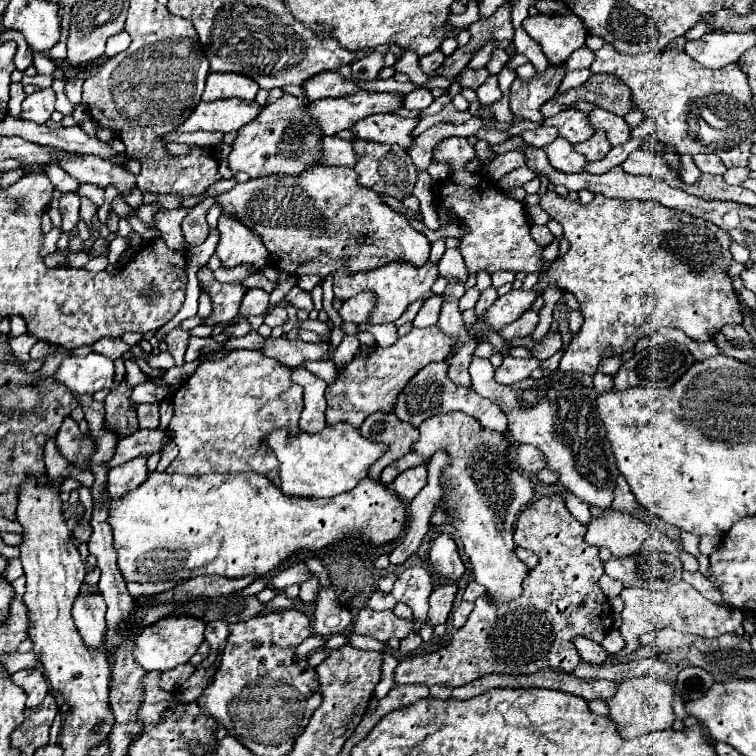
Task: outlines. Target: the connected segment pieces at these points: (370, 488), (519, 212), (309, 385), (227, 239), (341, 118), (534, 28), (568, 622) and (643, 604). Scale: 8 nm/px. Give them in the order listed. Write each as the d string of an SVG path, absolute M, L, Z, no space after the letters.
M150 472L148 478L128 494L120 498L108 498L108 524L114 536L114 548L118 554L118 568L126 582L164 582L164 580L188 580L196 576L264 576L274 570L296 550L320 550L348 534L360 534L364 540L384 544L398 538L404 532L406 508L394 492L382 486L378 480L362 480L350 492L342 492L332 498L292 498L284 496L266 476L244 474L204 474L184 476Z
M450 136L444 138L434 146L434 160L450 166L450 176L438 184L436 190L436 204L440 210L448 210L452 220L446 220L444 226L452 222L466 224L470 230L460 238L458 250L464 256L466 268L472 274L480 270L494 274L498 270L512 270L512 272L538 272L542 268L542 246L534 242L530 236L530 222L526 216L526 208L522 202L506 196L500 188L498 194L488 194L492 190L492 182L484 180L478 172L468 172L466 166L474 160L476 152L468 144L466 138Z
M294 368L292 372L292 380L296 384L300 384L304 388L304 410L300 414L300 430L314 434L320 432L326 426L326 398L324 398L324 390L326 390L326 382L318 376L314 376L312 372L308 372L306 368Z
M222 212L218 220L220 242L216 254L222 260L222 266L236 264L252 264L254 268L264 268L270 264L268 250L260 244L260 236L256 236L244 222L230 216L230 212Z
M358 92L354 96L342 98L320 98L308 102L308 114L316 120L316 126L322 134L334 136L340 130L348 130L356 120L378 112L394 112L402 106L400 94L374 94L374 92Z
M574 14L528 16L522 22L522 28L530 38L534 38L542 46L542 52L552 66L564 64L570 54L582 48L586 42L586 28L582 20Z
M552 494L528 504L516 520L514 532L516 546L532 550L538 556L536 568L532 568L522 582L524 594L504 606L492 606L486 596L480 596L466 624L454 634L446 648L434 654L400 658L396 684L464 686L490 672L532 674L542 668L570 674L580 662L574 638L584 636L602 642L612 630L614 610L598 586L604 574L598 548L584 542L586 526L568 512L564 498Z
M680 580L672 588L668 588L666 592L644 590L644 588L624 588L620 596L626 604L624 612L622 612L622 626L620 626L620 632L622 632L622 638L626 640L626 646L624 646L622 652L612 654L616 664L620 664L620 660L628 652L634 652L638 648L638 638L648 630L658 632L662 628L674 628L674 630L680 630L680 632L700 634L700 636L706 636L706 638L718 638L726 632L736 634L736 636L744 636L742 610L712 604L692 584L688 584L684 580Z

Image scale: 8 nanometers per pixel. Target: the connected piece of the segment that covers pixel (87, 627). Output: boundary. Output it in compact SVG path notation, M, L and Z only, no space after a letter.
M78 594L72 616L84 644L92 650L100 650L106 634L106 604L98 594Z

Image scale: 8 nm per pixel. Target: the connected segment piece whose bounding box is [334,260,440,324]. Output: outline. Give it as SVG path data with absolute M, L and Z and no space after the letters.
M392 262L392 264L382 264L382 268L376 268L372 272L352 272L354 276L348 276L348 272L336 272L334 276L334 294L338 300L348 300L356 296L362 290L372 290L378 294L378 304L376 310L370 316L372 324L384 324L384 322L394 322L400 318L400 314L412 304L412 302L426 302L430 296L434 296L432 286L438 280L438 266L434 262L426 262L420 268L412 264Z

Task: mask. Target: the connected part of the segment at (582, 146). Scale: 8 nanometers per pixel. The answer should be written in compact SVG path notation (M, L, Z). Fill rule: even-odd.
M596 130L590 140L580 142L580 144L574 144L574 150L580 152L580 154L584 154L584 156L586 156L588 160L592 160L592 162L594 162L594 160L602 160L602 158L608 154L610 148L612 148L612 146L610 146L610 142L608 142L608 138L606 138L606 132L600 132L600 130Z

